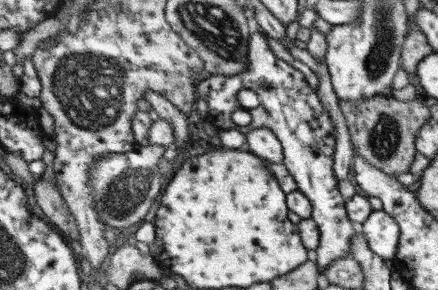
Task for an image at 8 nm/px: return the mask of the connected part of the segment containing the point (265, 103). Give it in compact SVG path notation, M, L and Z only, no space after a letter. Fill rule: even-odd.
M252 29L248 40L246 70L234 76L209 74L198 83L198 97L207 104L208 120L218 131L237 129L239 133L246 134L248 130L264 127L279 140L282 147L281 163L294 179L296 190L310 201L310 218L318 229L315 261L321 273L334 259L350 255L350 239L356 229L346 216L345 199L337 191L338 181L333 175L335 130L327 110L321 105L318 95L309 88L305 76L285 61L277 59L261 32ZM241 88L254 90L259 101L259 106L245 109L251 117L248 126L237 126L229 117L233 111L242 109L235 98Z

